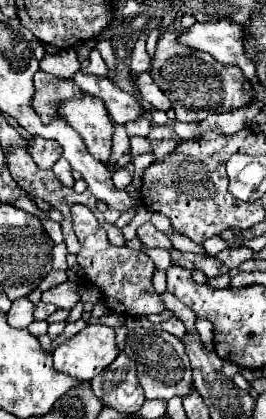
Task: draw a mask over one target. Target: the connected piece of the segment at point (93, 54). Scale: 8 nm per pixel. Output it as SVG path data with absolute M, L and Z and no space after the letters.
M96 48L90 50L88 60L90 60L90 64L86 66L86 72L94 74L94 76L108 76L108 66L106 66L106 62L102 60L102 56L100 56L100 52Z

